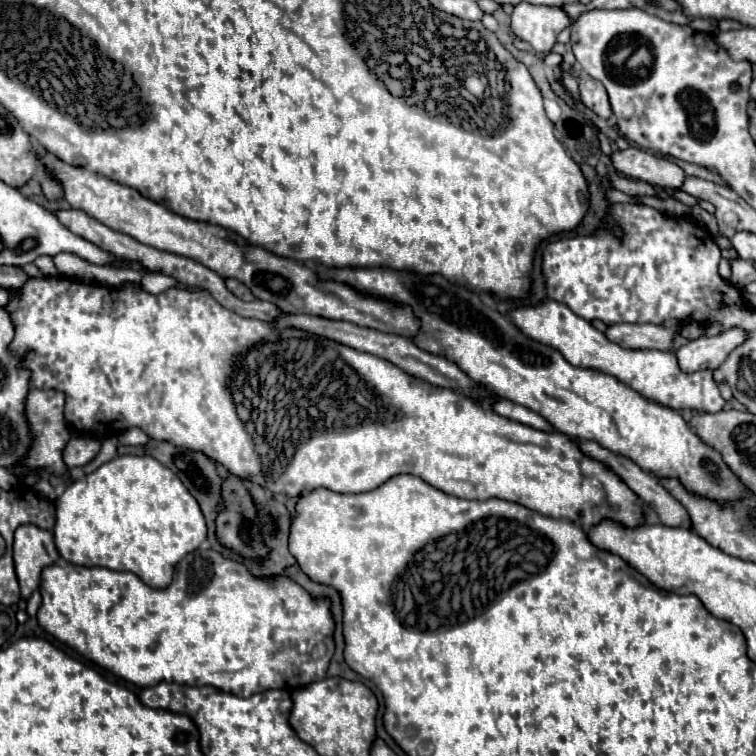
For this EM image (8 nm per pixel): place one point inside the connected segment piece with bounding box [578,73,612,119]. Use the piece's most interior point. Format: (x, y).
(592, 92)

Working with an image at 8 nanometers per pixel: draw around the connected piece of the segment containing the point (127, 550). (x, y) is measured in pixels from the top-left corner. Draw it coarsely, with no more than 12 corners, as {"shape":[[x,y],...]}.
{"shape":[[148,455],[66,487],[68,563],[162,589],[206,539],[196,499]]}

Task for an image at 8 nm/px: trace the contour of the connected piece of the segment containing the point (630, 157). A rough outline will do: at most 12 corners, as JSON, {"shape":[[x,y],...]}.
{"shape":[[636,147],[612,153],[618,173],[680,189],[684,169]]}

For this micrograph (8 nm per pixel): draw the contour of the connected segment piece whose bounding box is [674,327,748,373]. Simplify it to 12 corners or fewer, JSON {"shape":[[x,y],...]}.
{"shape":[[724,329],[674,353],[688,373],[716,369],[744,345],[748,331]]}

